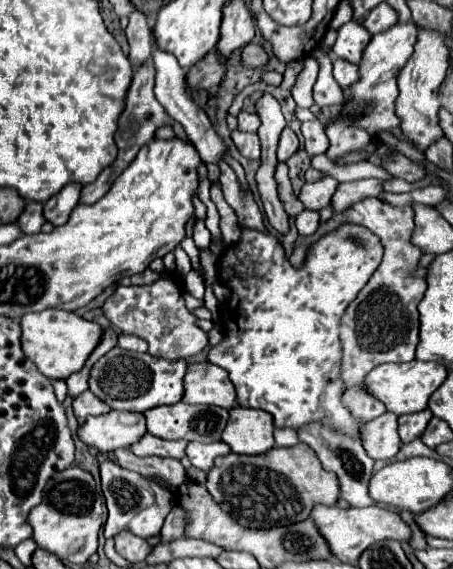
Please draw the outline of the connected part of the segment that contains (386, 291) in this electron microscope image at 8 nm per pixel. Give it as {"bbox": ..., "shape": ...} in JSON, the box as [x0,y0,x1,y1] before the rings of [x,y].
{"bbox":[291,198,425,386],"shape":[[[365,198],[357,204],[353,204],[347,212],[335,214],[327,224],[321,224],[319,230],[313,236],[297,238],[295,252],[291,254],[291,266],[301,268],[307,250],[325,234],[337,230],[341,224],[359,224],[371,230],[375,236],[379,236],[383,246],[383,258],[379,268],[373,272],[371,280],[365,284],[365,288],[357,294],[357,298],[347,306],[343,318],[341,318],[341,380],[345,386],[355,386],[361,382],[375,366],[385,362],[411,362],[415,360],[415,346],[419,342],[419,312],[417,306],[425,294],[425,280],[411,278],[411,272],[417,268],[417,260],[421,256],[421,250],[417,250],[411,244],[413,234],[413,208],[403,206],[395,208],[379,198]]]}

